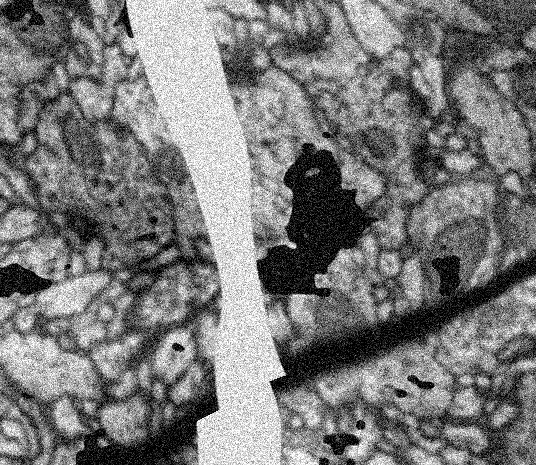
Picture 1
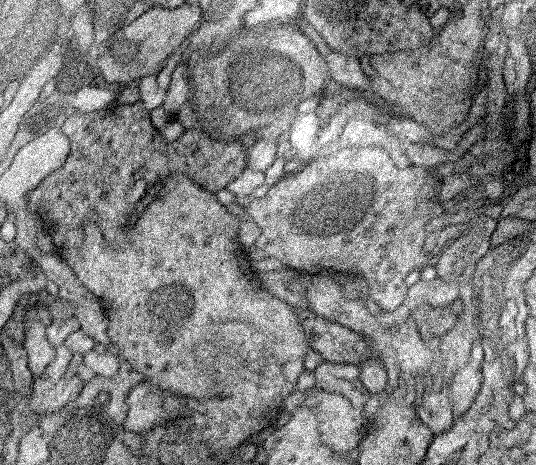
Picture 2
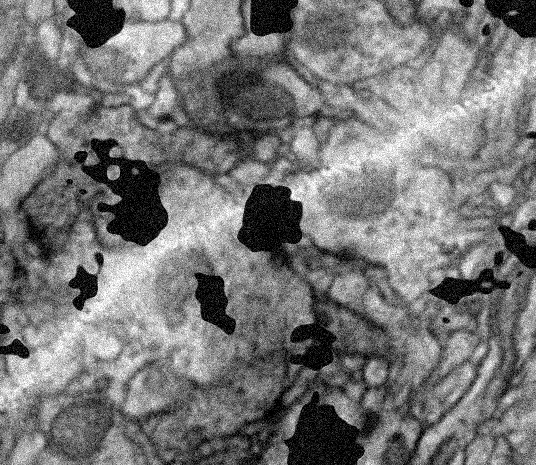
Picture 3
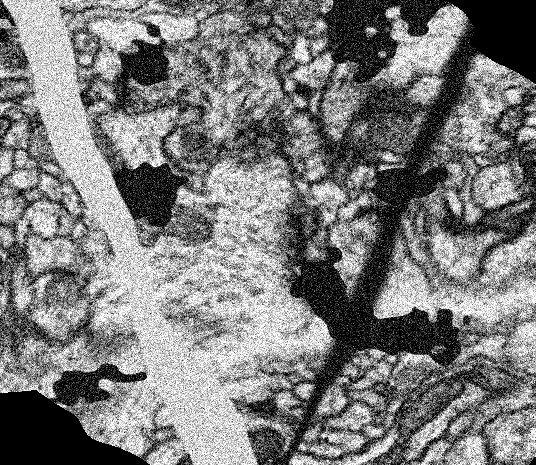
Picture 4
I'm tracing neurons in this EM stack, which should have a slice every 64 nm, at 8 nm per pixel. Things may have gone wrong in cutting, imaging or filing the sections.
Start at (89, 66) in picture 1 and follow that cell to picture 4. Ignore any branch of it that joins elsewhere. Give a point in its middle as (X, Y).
(62, 253)

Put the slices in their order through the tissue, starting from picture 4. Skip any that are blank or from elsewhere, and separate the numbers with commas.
4, 3, 2, 1

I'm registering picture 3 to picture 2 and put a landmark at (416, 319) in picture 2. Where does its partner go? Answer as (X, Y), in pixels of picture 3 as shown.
(431, 313)

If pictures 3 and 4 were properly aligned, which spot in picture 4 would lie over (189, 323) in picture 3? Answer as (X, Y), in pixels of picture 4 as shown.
(155, 251)

